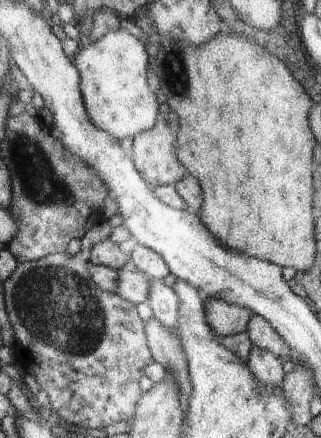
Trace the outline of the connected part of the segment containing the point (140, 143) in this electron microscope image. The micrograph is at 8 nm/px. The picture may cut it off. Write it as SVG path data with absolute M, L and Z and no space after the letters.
M159 113L157 123L149 129L143 131L133 138L131 158L136 170L149 186L157 187L157 185L174 184L185 175L185 167L177 161L175 153L175 139L177 139L177 129L179 129L179 121L175 113Z

